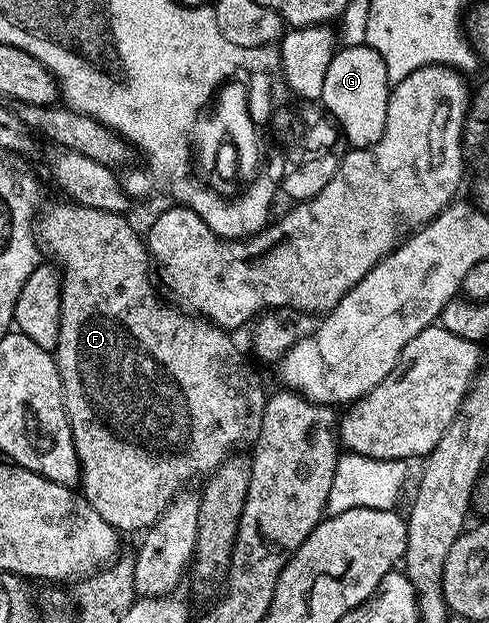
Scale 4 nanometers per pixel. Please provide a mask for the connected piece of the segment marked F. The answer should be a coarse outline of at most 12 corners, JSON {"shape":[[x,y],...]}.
{"shape":[[121,213],[37,214],[80,492],[145,531],[258,438],[229,332]]}

